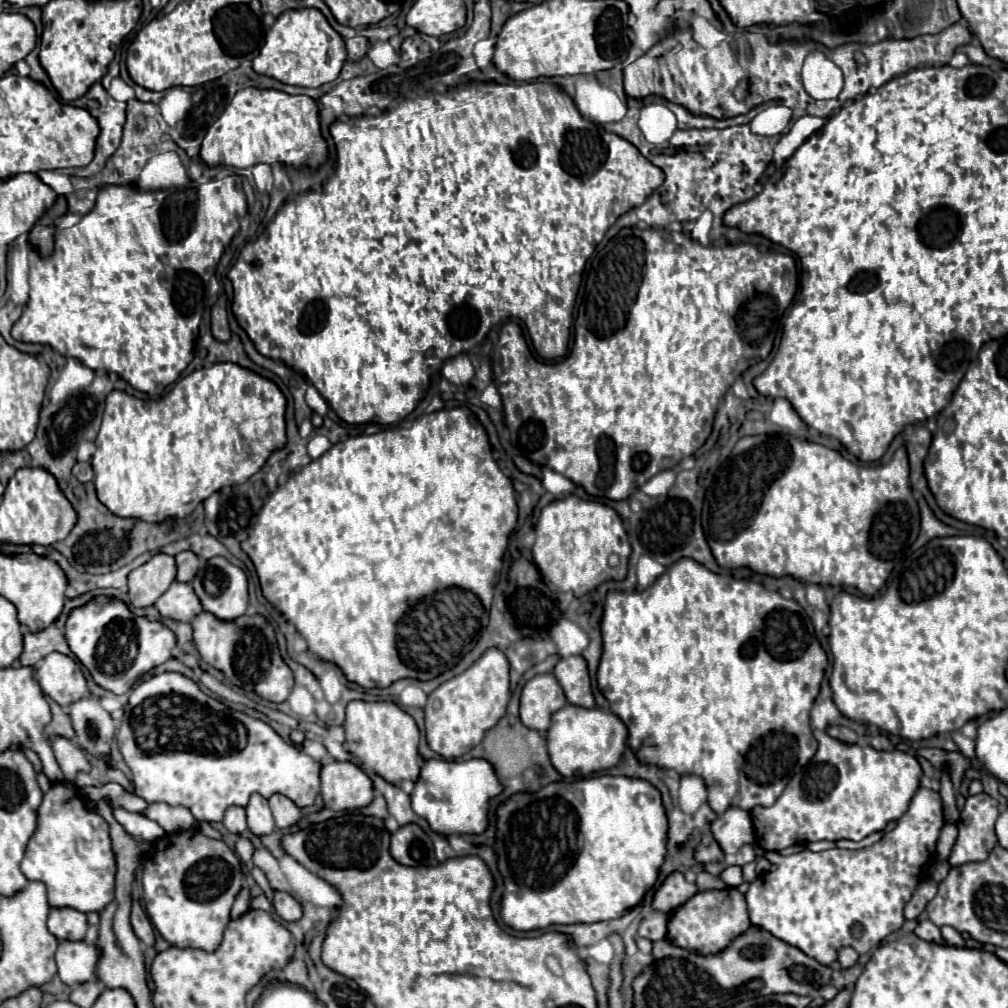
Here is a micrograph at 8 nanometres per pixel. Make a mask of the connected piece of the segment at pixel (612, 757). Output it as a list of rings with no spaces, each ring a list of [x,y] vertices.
[[[571,704],[553,714],[551,726],[547,730],[549,758],[555,770],[563,778],[587,776],[615,766],[623,756],[625,740],[627,740],[627,728],[615,714],[603,712],[599,708],[587,710]]]

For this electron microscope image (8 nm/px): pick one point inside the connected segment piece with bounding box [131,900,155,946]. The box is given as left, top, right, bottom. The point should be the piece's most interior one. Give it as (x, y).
(139, 921)

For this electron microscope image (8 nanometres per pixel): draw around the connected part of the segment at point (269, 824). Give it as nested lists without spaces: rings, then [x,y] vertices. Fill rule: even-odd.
[[[253,794],[245,810],[247,810],[247,826],[255,836],[265,836],[275,830],[273,814],[265,798],[259,798],[259,794]]]

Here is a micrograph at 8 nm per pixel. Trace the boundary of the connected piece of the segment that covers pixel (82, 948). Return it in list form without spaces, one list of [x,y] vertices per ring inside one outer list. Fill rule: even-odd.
[[[59,942],[55,954],[59,978],[67,986],[89,982],[95,976],[97,960],[99,960],[97,946],[87,946],[85,942]]]

